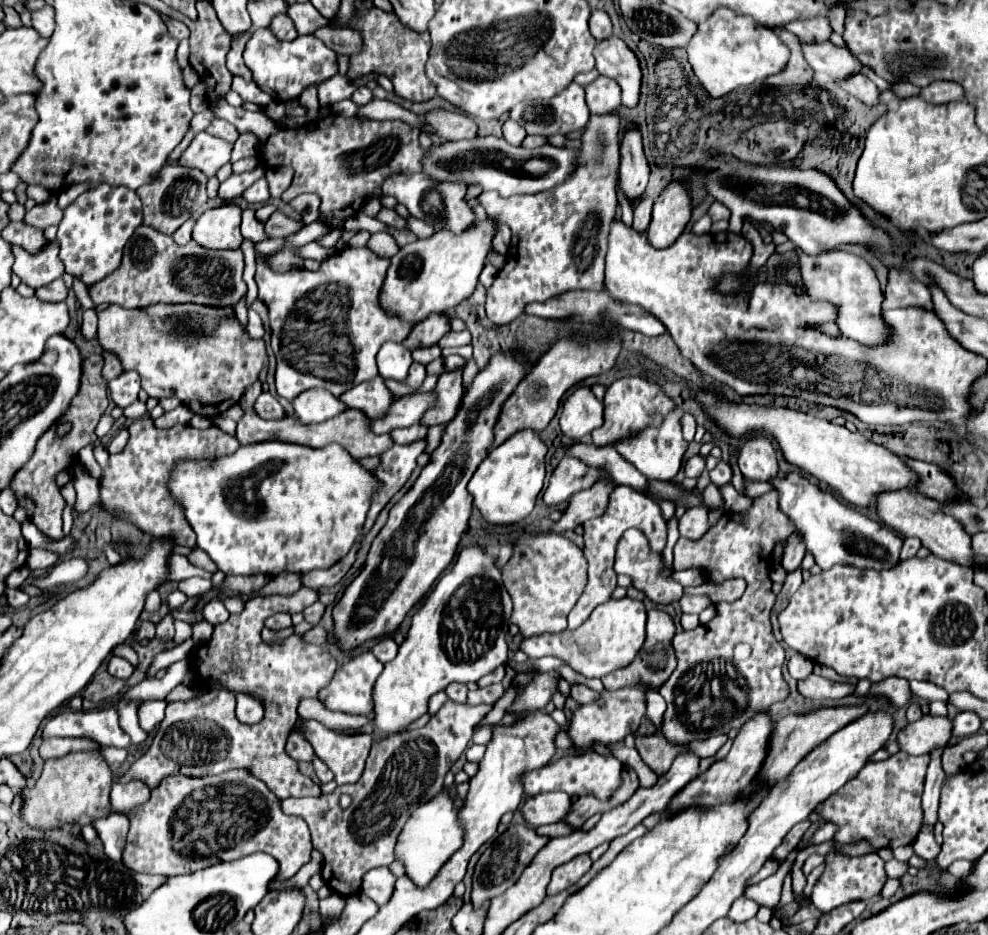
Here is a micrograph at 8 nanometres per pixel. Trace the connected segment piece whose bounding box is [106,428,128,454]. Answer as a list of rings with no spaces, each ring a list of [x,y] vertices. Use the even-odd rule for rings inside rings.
[[[124,428],[124,430],[120,430],[120,434],[118,434],[118,436],[114,436],[114,438],[110,440],[110,444],[106,446],[108,454],[114,454],[114,452],[122,452],[122,448],[126,446],[126,442],[128,442],[128,430]]]

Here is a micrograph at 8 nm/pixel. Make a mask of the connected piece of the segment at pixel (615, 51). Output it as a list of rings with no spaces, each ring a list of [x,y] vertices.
[[[608,36],[600,40],[594,48],[596,70],[602,76],[608,76],[618,82],[622,88],[622,102],[628,108],[634,108],[640,98],[640,64],[634,52],[618,38]]]

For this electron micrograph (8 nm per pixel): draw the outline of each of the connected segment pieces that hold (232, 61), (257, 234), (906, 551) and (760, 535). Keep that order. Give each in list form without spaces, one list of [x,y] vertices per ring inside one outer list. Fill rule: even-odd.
[[[246,34],[240,36],[240,38],[236,38],[236,40],[232,40],[232,48],[230,48],[230,52],[228,52],[228,62],[226,62],[226,66],[228,66],[228,70],[230,70],[234,76],[240,76],[240,78],[244,78],[244,80],[252,80],[252,74],[250,74],[250,70],[246,68],[244,60],[242,60],[242,52],[244,52],[246,42],[248,42],[248,36],[246,36]]]
[[[246,208],[242,212],[242,236],[252,240],[254,244],[266,240],[266,234],[264,234],[264,224],[254,216],[254,208]]]
[[[904,538],[904,546],[902,546],[902,552],[900,552],[900,560],[908,560],[912,556],[916,556],[918,548],[920,548],[920,540],[918,538]]]
[[[768,492],[752,500],[754,504],[746,512],[728,512],[722,516],[722,520],[712,526],[700,540],[688,540],[680,538],[674,546],[674,570],[686,570],[686,568],[700,568],[704,570],[712,580],[722,582],[728,578],[744,578],[748,582],[748,588],[744,596],[732,604],[720,602],[716,604],[716,616],[706,624],[698,626],[690,632],[680,632],[674,636],[674,650],[678,656],[678,666],[676,672],[662,684],[660,694],[668,704],[668,710],[664,714],[664,724],[662,724],[662,734],[666,736],[668,742],[686,746],[694,740],[706,740],[710,736],[718,734],[728,734],[728,730],[736,730],[742,724],[754,716],[758,708],[770,708],[774,702],[780,702],[788,696],[788,686],[782,680],[782,664],[784,664],[784,648],[778,644],[778,640],[772,634],[770,626],[770,608],[774,606],[776,594],[772,592],[772,582],[768,578],[770,572],[770,554],[774,546],[790,536],[788,520],[782,512],[778,512],[778,494]],[[738,644],[748,644],[750,654],[748,658],[736,660],[734,658],[734,648]]]

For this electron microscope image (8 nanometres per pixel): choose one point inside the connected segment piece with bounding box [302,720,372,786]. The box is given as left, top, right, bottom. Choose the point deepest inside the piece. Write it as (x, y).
(345, 754)

